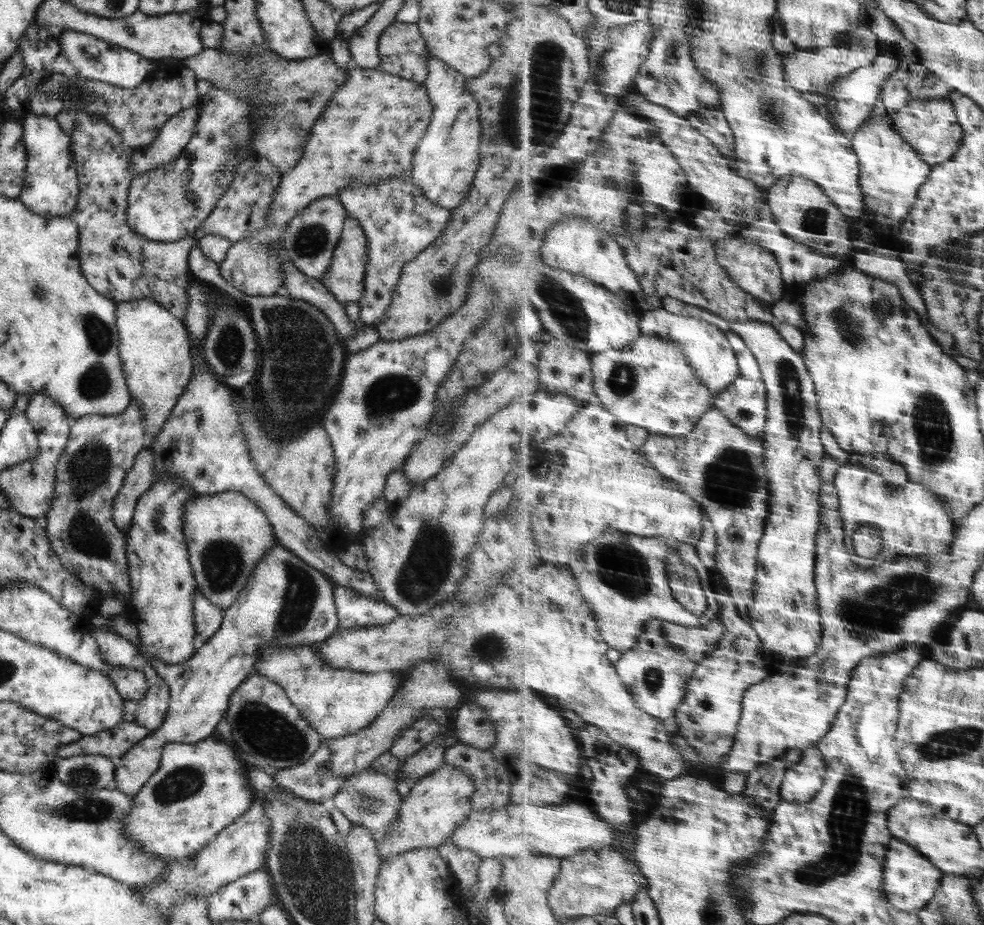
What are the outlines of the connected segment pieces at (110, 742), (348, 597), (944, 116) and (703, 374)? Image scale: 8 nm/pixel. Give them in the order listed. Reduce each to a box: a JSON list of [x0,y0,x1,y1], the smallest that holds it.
[[56,720,149,759],[333,585,400,628],[890,98,965,166],[640,309,741,395]]

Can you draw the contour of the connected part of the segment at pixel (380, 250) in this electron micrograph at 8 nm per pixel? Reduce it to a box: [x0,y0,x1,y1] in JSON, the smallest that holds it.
[337,176,450,325]

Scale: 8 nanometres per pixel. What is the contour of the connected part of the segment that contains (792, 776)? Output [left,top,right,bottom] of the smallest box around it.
[781,748,828,803]

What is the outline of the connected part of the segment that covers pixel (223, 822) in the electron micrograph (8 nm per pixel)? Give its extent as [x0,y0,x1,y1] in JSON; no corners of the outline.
[123,734,254,863]

